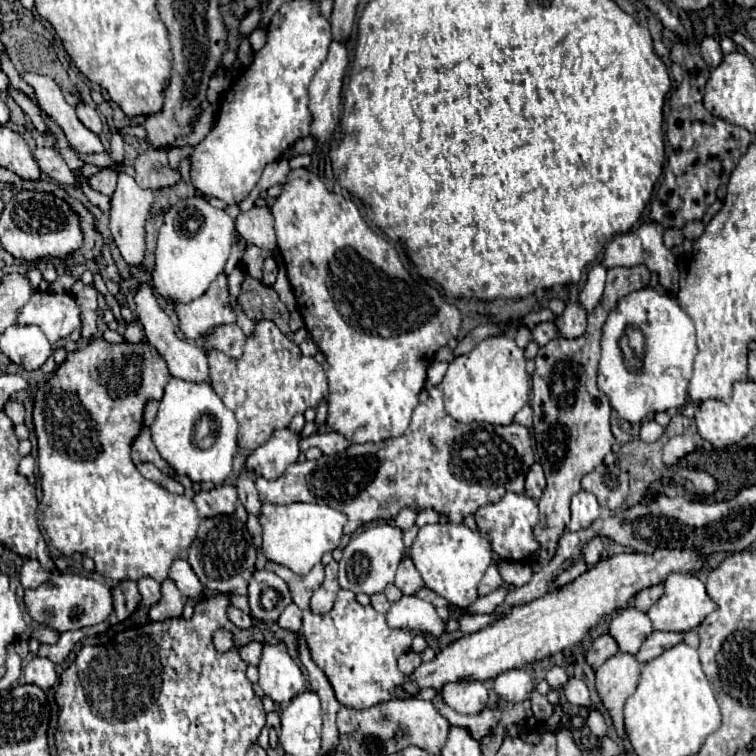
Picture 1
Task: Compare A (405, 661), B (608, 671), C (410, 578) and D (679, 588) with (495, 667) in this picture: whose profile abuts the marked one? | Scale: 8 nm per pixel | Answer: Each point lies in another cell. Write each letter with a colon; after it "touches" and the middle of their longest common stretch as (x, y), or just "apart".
A: touches (416, 667)
B: apart
C: apart
D: touches (680, 572)

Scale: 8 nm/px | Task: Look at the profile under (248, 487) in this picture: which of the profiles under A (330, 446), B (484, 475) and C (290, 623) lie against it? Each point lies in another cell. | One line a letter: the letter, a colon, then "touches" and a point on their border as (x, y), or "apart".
A: apart
B: touches (256, 484)
C: apart

